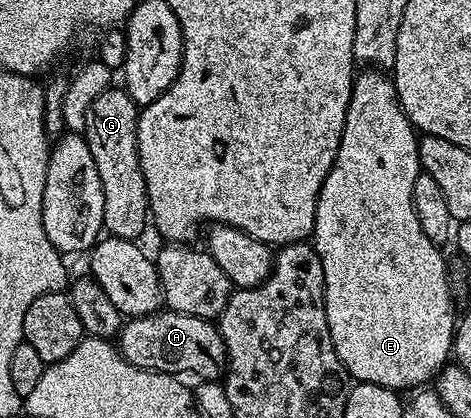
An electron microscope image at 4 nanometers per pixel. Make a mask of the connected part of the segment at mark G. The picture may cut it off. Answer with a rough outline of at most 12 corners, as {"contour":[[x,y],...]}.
{"contour":[[110,87],[83,136],[103,183],[103,229],[140,238],[151,217],[138,105]]}

